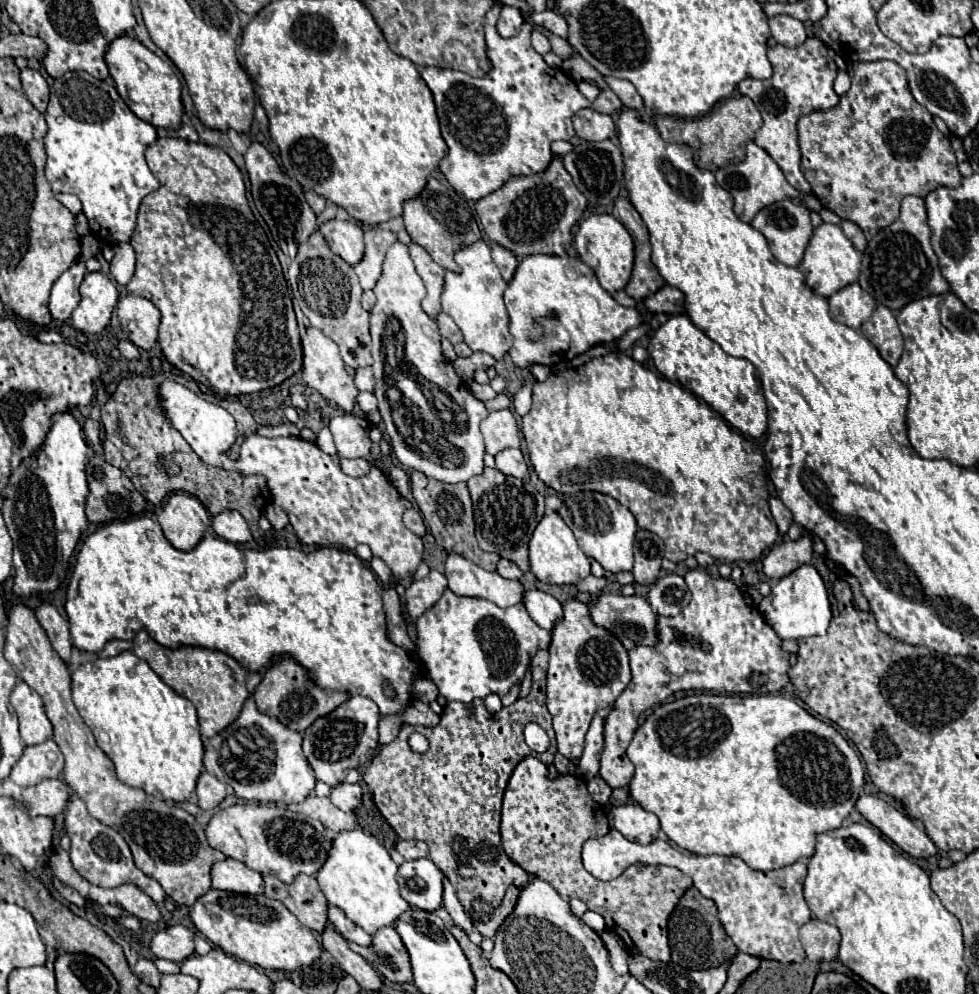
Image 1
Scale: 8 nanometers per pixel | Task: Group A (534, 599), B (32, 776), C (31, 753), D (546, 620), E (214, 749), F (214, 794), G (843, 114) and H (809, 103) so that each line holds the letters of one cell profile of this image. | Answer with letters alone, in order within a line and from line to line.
A D
B C
E
F
G
H

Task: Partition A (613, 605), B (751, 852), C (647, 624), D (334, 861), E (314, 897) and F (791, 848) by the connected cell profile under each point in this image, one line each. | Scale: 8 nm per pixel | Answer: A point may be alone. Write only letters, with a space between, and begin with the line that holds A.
A C
B F
D
E

